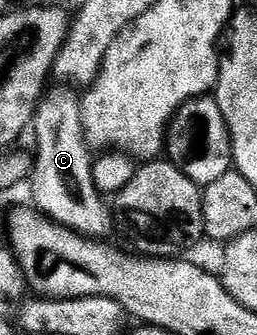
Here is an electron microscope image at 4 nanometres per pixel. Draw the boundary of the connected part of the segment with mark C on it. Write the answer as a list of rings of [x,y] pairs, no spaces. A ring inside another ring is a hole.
[[[57,90],[61,91],[54,95],[46,94],[37,104],[37,112],[33,114],[31,136],[37,142],[37,160],[33,167],[31,163],[31,174],[27,179],[29,191],[33,194],[31,203],[58,227],[66,227],[77,235],[101,241],[109,231],[111,207],[104,203],[106,200],[92,177],[95,155],[85,139],[81,100],[68,90]]]

